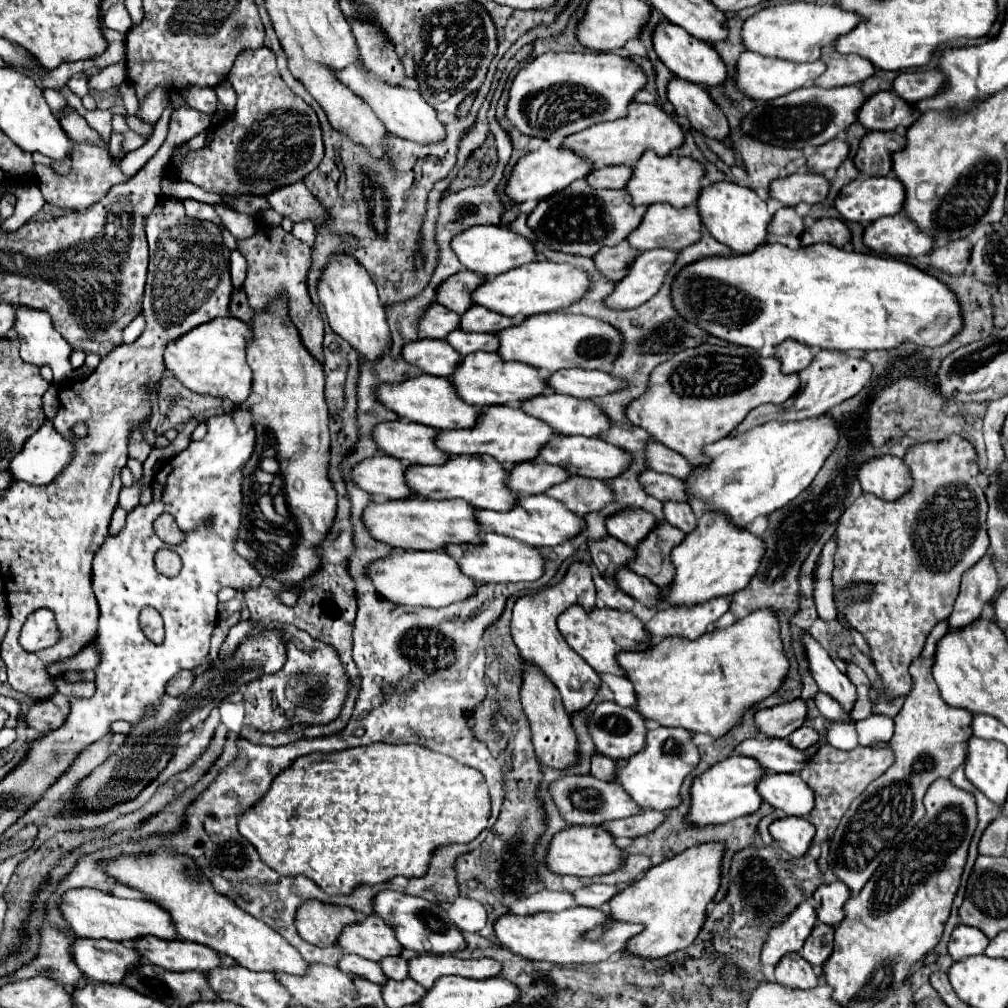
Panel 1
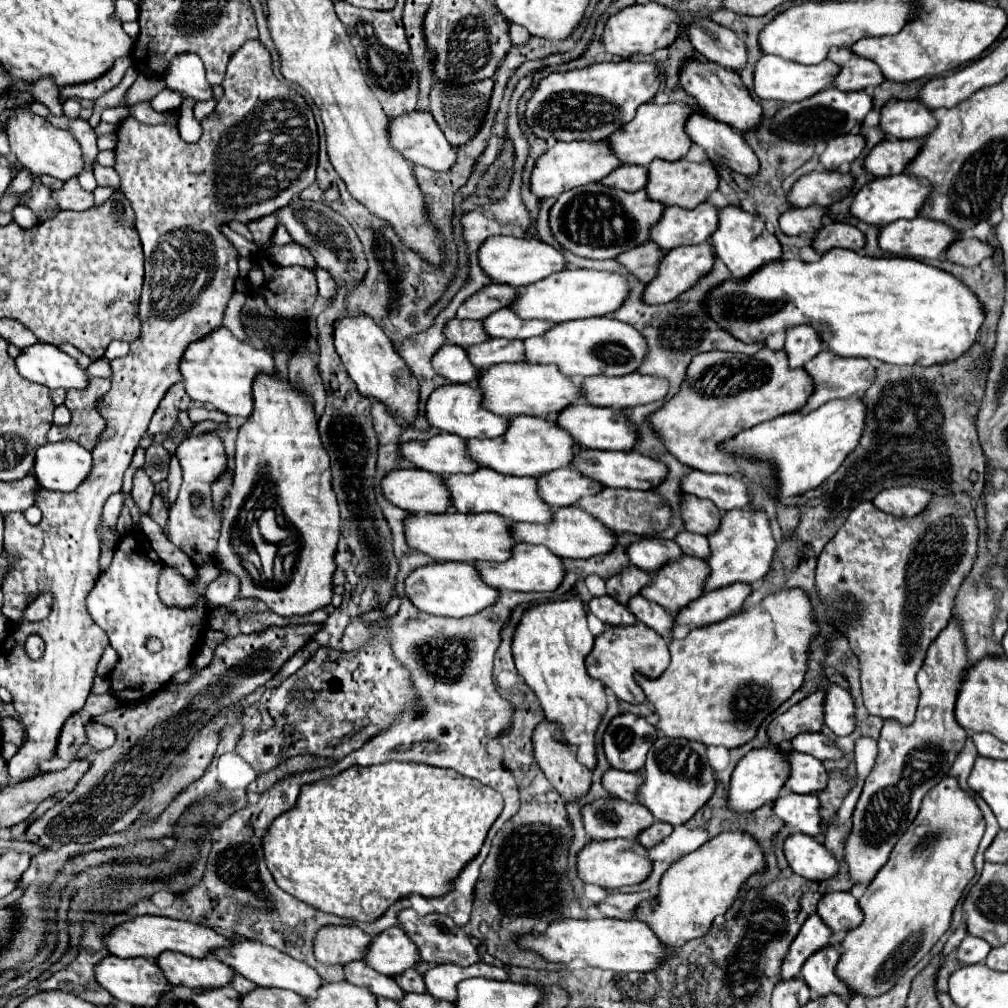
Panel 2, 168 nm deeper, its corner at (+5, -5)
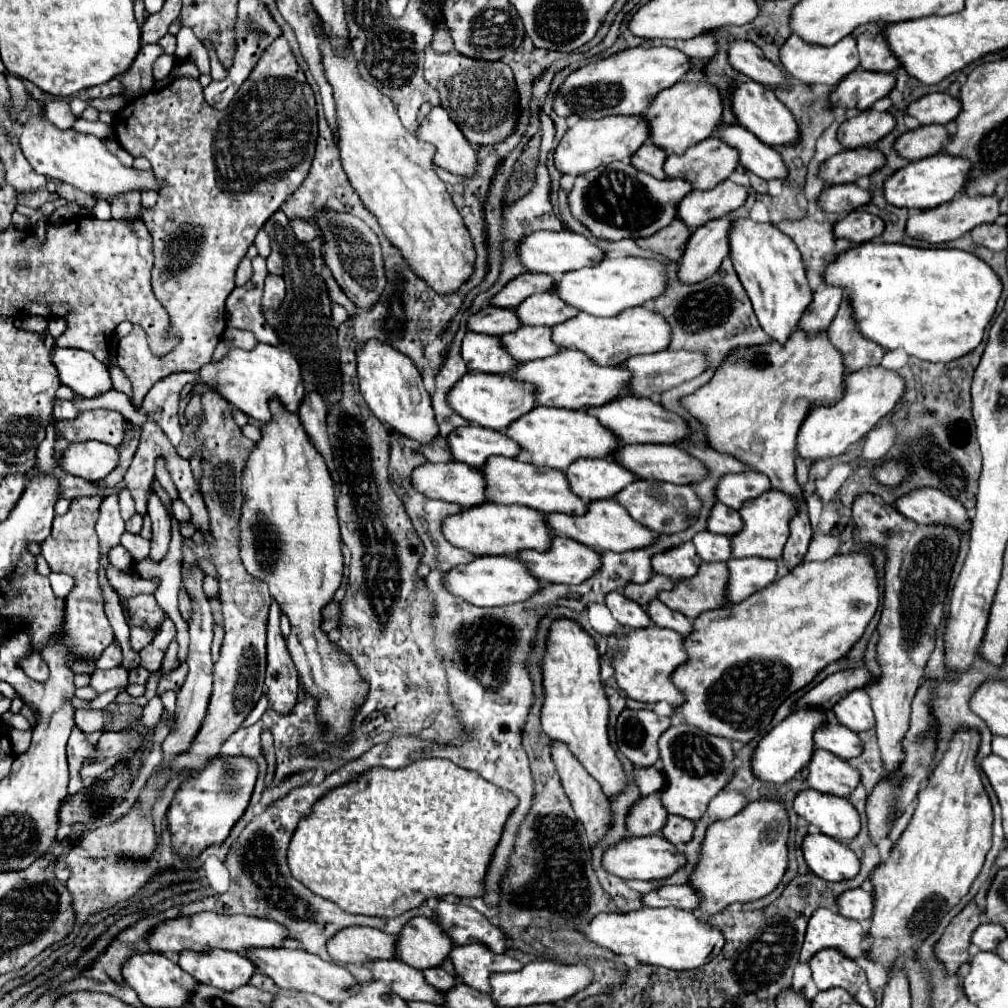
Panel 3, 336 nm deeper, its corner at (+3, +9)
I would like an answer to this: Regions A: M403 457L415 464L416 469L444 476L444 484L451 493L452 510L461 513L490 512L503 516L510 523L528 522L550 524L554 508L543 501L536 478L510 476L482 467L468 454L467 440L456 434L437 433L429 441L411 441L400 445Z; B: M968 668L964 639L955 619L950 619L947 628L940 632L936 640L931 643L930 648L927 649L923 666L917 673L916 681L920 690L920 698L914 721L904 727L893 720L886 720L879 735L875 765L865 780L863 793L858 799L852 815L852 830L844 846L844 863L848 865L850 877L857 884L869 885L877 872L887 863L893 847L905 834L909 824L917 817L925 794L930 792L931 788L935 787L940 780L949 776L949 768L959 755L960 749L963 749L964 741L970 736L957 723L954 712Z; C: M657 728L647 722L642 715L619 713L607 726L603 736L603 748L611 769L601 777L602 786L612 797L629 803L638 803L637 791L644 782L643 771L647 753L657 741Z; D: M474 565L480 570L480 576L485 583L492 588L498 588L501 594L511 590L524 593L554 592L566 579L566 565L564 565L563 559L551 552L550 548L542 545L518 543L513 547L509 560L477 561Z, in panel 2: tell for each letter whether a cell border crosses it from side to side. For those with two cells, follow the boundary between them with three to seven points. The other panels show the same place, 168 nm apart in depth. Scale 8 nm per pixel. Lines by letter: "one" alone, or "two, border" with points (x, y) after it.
A: two, border (482, 467), (470, 473), (455, 473), (444, 477)
B: one
C: two, border (612, 767), (625, 771), (642, 772)
D: one

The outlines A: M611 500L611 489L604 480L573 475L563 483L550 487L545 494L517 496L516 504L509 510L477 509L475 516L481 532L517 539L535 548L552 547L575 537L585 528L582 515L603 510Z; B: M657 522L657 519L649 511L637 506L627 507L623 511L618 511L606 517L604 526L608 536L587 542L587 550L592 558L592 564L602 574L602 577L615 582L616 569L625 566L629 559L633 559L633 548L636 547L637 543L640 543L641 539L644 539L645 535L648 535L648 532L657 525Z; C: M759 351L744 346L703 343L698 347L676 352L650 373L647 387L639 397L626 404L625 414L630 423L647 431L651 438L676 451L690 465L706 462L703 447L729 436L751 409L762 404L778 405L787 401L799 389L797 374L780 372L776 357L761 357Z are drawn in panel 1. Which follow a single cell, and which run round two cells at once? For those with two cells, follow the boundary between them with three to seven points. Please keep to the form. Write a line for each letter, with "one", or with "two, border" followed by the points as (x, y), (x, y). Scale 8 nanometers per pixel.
A: two, border (545, 494), (559, 500), (568, 509), (581, 516)
B: two, border (608, 535), (610, 534), (620, 541), (626, 542), (632, 548)
C: one

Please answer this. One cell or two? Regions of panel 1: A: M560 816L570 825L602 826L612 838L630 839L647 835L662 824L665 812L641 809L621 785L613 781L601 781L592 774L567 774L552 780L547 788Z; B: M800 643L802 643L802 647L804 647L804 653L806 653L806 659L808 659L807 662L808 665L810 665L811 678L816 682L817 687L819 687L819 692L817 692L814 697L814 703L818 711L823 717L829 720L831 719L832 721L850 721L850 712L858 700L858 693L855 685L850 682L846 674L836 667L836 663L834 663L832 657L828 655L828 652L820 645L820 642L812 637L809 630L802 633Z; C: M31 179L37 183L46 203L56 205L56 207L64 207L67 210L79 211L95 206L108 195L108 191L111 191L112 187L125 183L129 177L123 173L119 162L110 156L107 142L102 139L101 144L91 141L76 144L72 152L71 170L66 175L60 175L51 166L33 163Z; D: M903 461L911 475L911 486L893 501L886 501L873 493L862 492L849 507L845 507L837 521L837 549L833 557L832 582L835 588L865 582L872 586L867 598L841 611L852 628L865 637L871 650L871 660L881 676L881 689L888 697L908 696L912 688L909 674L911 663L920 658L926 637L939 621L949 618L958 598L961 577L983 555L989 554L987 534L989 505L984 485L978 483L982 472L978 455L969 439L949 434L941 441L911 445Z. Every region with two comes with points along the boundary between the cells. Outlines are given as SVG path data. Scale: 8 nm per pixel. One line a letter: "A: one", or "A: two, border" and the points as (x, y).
A: two, border (641, 809), (623, 818), (606, 820), (601, 825)
B: two, border (819, 692), (823, 691), (832, 696), (849, 712)
C: one
D: one

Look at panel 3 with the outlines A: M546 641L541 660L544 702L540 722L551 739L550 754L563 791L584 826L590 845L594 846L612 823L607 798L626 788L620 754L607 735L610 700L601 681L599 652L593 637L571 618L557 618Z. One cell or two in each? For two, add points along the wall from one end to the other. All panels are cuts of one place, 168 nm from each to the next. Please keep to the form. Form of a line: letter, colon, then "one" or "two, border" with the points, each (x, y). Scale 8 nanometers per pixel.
A: two, border (551, 739), (561, 741), (608, 796)

